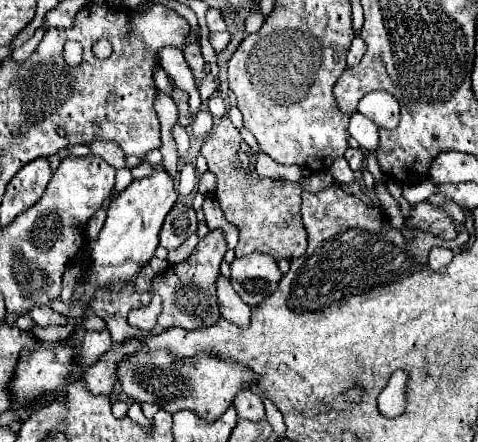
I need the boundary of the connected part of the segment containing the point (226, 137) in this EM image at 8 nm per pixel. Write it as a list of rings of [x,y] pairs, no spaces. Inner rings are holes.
[[[225,115],[213,127],[201,147],[201,155],[207,159],[209,171],[217,175],[215,197],[223,207],[225,219],[239,229],[235,255],[245,257],[253,251],[259,251],[271,255],[277,261],[301,257],[307,249],[307,231],[301,221],[301,185],[289,181],[259,179],[257,175],[245,175],[243,169],[233,169],[231,161],[237,159],[239,143],[241,135]]]

